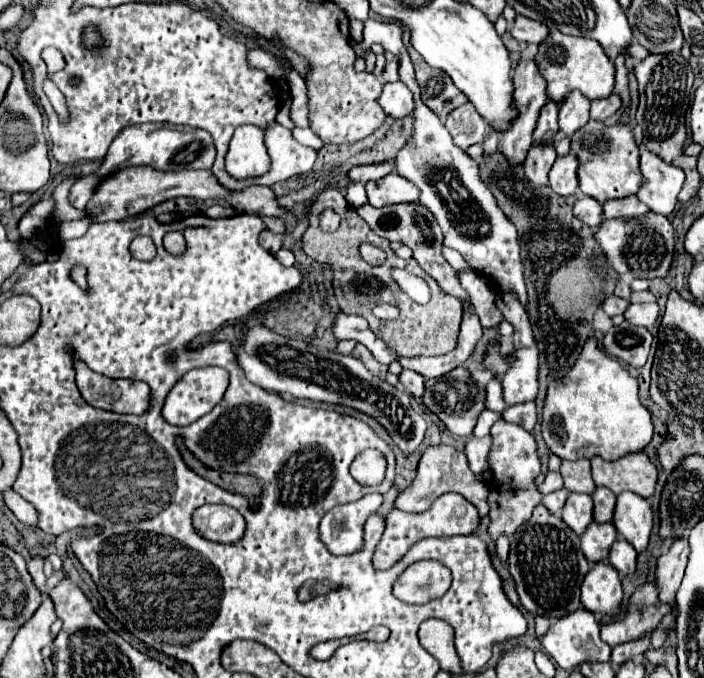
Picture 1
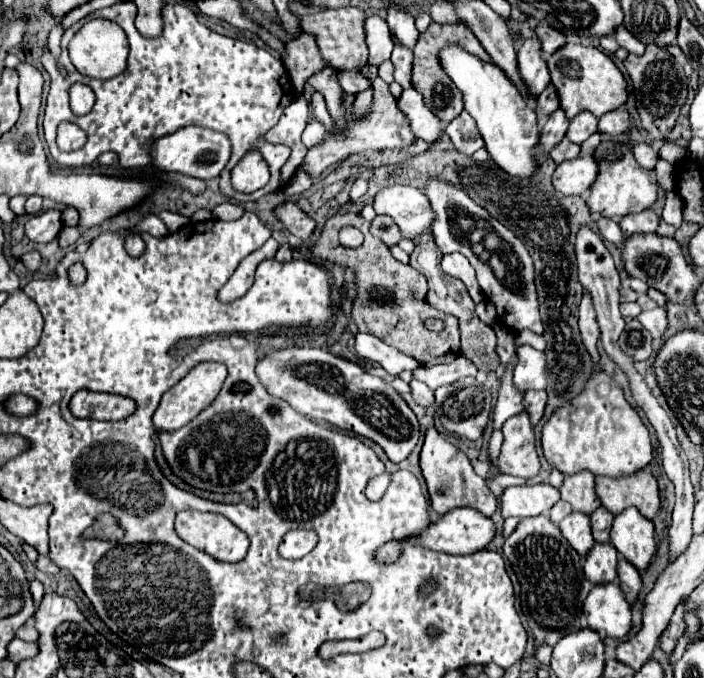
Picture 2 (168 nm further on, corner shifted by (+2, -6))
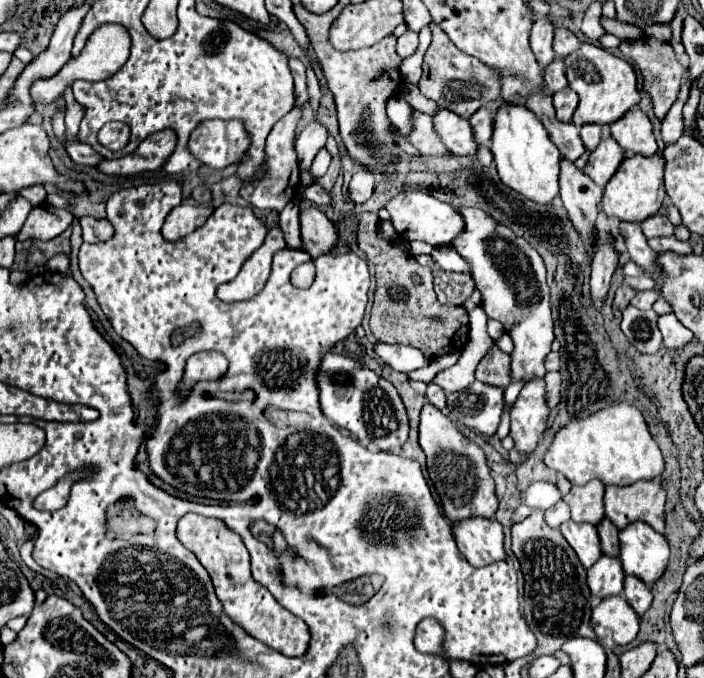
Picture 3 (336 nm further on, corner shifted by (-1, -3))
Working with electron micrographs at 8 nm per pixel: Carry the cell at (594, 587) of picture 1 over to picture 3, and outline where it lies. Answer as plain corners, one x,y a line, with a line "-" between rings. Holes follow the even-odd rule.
623,597
603,599
593,609
591,625
599,639
611,637
617,645
629,645
639,633
639,617

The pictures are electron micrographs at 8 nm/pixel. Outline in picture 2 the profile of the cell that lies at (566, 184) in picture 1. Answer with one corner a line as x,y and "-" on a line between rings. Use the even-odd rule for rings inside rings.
590,154
566,160
556,166
552,174
552,186
562,196
580,196
590,188
598,174
598,164

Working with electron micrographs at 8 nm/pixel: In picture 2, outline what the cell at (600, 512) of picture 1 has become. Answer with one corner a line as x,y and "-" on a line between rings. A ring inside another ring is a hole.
604,506
596,508
594,514
590,514
590,522
592,522
592,534
596,542
610,542
610,528
612,528
612,520
614,514
608,512

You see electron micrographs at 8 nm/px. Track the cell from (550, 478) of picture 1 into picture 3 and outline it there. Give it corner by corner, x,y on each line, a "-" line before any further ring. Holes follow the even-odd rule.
539,481
539,483
533,483
531,487
527,487
525,495
523,495
523,501
533,507
533,509
549,509
551,505
555,505
557,501
561,499
561,493
559,489
553,485
553,483
545,483
545,481

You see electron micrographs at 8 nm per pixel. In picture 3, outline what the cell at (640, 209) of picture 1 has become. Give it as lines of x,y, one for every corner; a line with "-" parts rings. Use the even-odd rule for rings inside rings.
653,215
641,223
641,231
647,239
651,237
663,237
663,235
673,235
673,223
667,219
667,215

